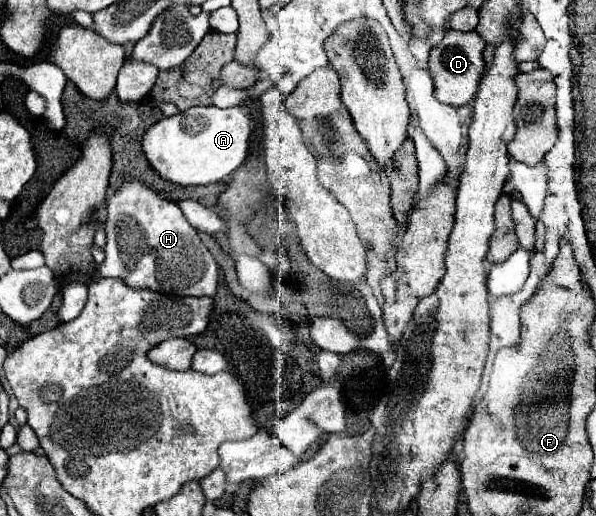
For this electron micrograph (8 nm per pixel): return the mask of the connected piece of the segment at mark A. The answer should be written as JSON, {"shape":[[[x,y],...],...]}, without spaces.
{"shape":[[[194,106],[172,118],[162,118],[150,126],[142,138],[142,150],[150,166],[164,178],[182,186],[220,182],[238,170],[250,146],[252,118],[244,106],[216,108]]]}

